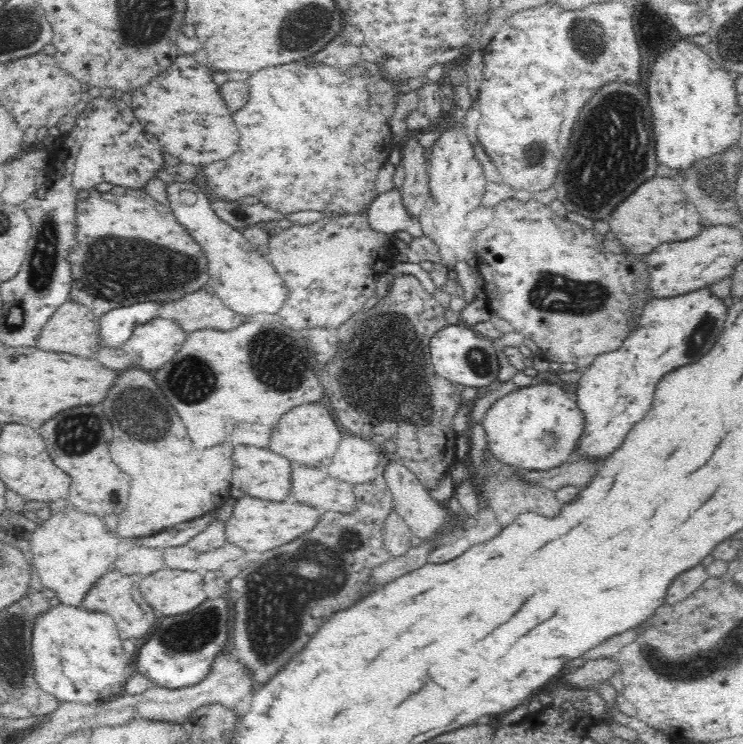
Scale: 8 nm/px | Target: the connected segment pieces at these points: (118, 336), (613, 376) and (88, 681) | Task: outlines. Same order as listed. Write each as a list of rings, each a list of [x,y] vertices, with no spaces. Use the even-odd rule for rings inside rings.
[[[144,302],[144,304],[134,304],[134,306],[113,308],[98,318],[100,320],[100,330],[98,330],[98,342],[100,348],[119,348],[120,344],[126,342],[134,332],[136,326],[146,324],[148,321],[158,317],[160,304],[156,302]]]
[[[708,288],[674,296],[666,300],[652,300],[644,306],[640,326],[624,338],[620,350],[599,354],[582,370],[575,401],[584,410],[586,428],[580,436],[578,454],[592,460],[602,460],[624,442],[632,424],[640,422],[652,406],[654,388],[660,378],[678,366],[700,360],[714,346],[726,320],[726,306],[714,298]]]
[[[64,603],[49,608],[46,614],[36,618],[32,634],[32,658],[34,678],[40,688],[58,700],[76,704],[90,704],[116,694],[127,682],[126,678],[133,674],[128,666],[132,656],[126,656],[114,620],[104,612],[96,614]]]

